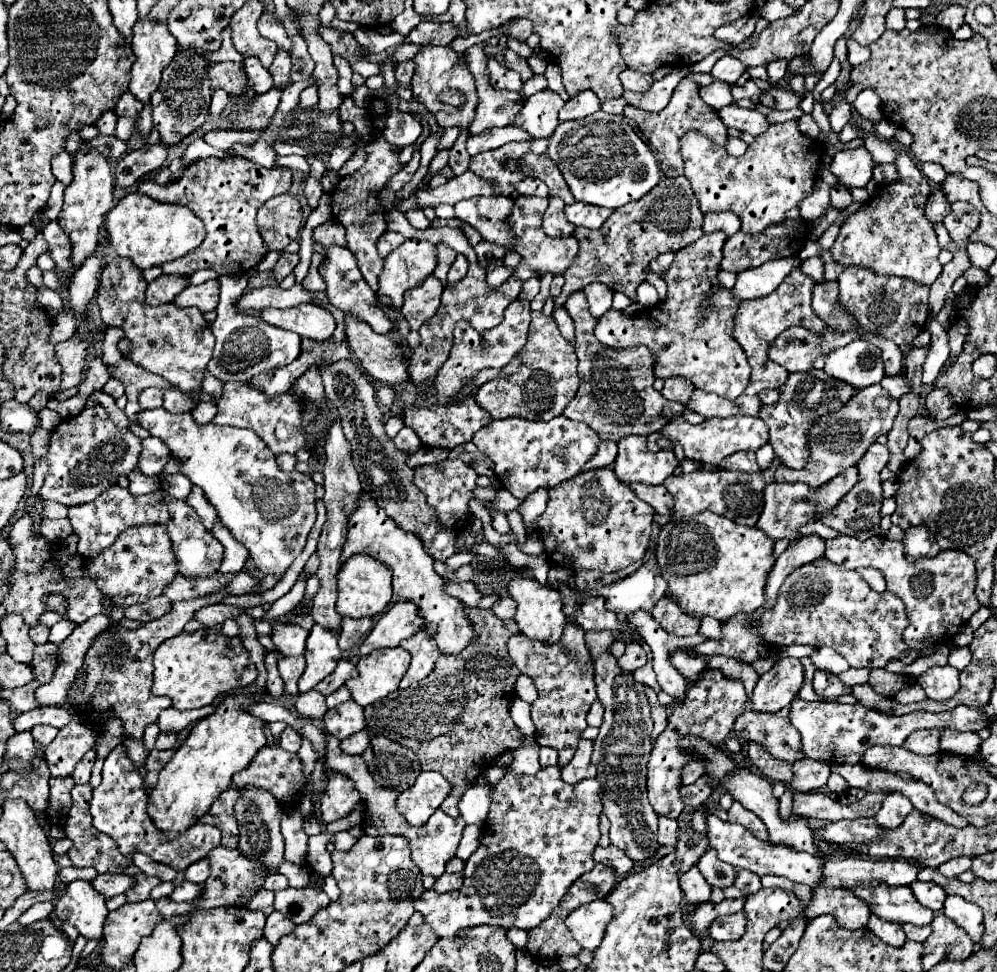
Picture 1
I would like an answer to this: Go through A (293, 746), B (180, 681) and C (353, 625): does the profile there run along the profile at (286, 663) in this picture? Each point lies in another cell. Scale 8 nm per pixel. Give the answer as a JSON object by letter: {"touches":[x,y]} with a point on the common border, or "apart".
{"A":"apart","B":"apart","C":"apart"}

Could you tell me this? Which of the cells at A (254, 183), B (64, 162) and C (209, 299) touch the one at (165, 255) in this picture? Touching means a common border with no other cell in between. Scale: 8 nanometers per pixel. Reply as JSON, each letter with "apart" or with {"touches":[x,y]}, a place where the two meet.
{"A":{"touches":[191,211]},"B":"apart","C":"apart"}

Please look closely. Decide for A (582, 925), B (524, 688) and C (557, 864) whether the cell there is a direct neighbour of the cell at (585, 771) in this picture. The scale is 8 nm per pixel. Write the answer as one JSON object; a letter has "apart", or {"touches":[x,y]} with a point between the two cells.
{"A":"apart","B":"apart","C":{"touches":[572,784]}}

